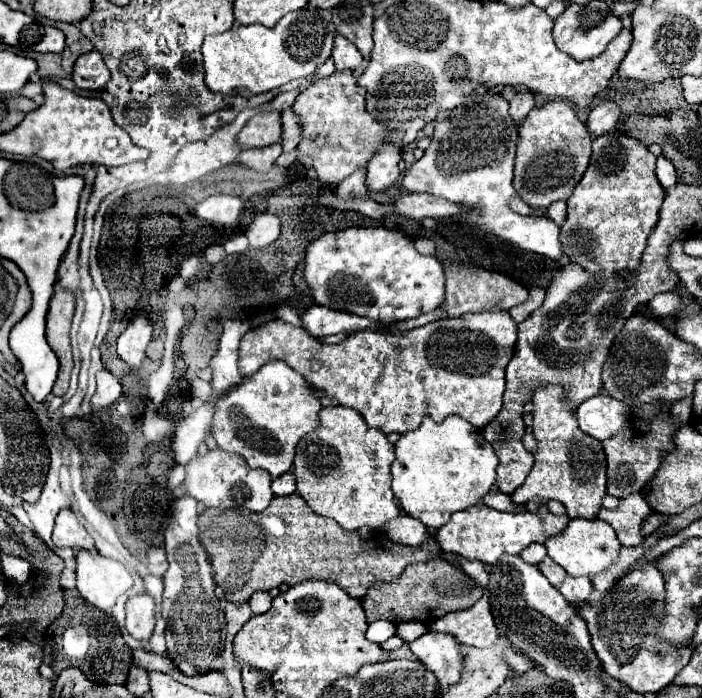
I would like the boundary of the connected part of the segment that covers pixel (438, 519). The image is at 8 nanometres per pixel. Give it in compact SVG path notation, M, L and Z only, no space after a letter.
M446 416L442 422L424 418L418 430L400 436L392 464L392 490L408 516L422 520L430 530L438 530L454 512L478 504L490 492L498 456L482 436L480 428L460 416Z

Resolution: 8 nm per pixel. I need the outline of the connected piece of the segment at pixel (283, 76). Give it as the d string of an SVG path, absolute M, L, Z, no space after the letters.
M302 8L286 14L274 28L250 24L234 26L224 34L206 36L202 44L206 86L212 92L250 98L254 94L280 88L290 80L308 78L322 62L330 58L334 34L336 28L328 12Z

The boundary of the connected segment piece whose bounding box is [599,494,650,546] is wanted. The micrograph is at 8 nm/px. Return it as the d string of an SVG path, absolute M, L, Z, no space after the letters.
M632 494L628 498L622 498L619 506L612 512L602 508L599 518L614 528L622 546L638 546L644 540L640 532L640 524L648 514L650 514L650 506L644 500L644 496Z

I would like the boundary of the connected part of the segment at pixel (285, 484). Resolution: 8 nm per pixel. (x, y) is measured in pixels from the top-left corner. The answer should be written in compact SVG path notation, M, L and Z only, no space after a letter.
M286 472L278 478L272 480L272 492L276 496L290 496L296 492L296 482L294 482L294 474L292 472Z

